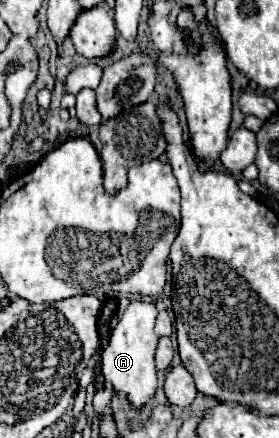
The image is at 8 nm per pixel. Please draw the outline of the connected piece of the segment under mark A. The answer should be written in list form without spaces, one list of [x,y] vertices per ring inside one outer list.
[[[131,302],[125,310],[123,318],[117,322],[117,326],[111,332],[107,348],[101,352],[101,364],[103,364],[103,376],[105,382],[111,384],[111,388],[117,394],[123,394],[129,404],[135,410],[143,410],[157,392],[157,370],[155,370],[155,348],[157,348],[157,336],[153,332],[157,320],[157,308],[151,302]]]

